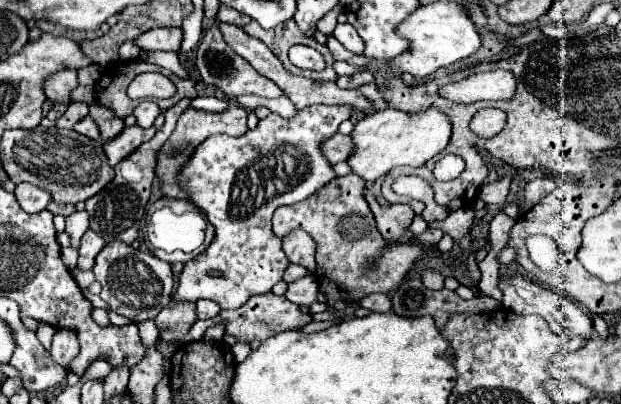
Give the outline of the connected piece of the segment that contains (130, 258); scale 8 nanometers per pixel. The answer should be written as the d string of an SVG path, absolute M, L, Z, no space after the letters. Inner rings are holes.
M108 242L100 254L96 256L96 264L92 268L96 280L102 284L100 298L120 316L126 316L130 322L152 320L162 306L170 302L174 276L170 272L168 262L160 262L154 254L144 250L136 250L124 242Z

